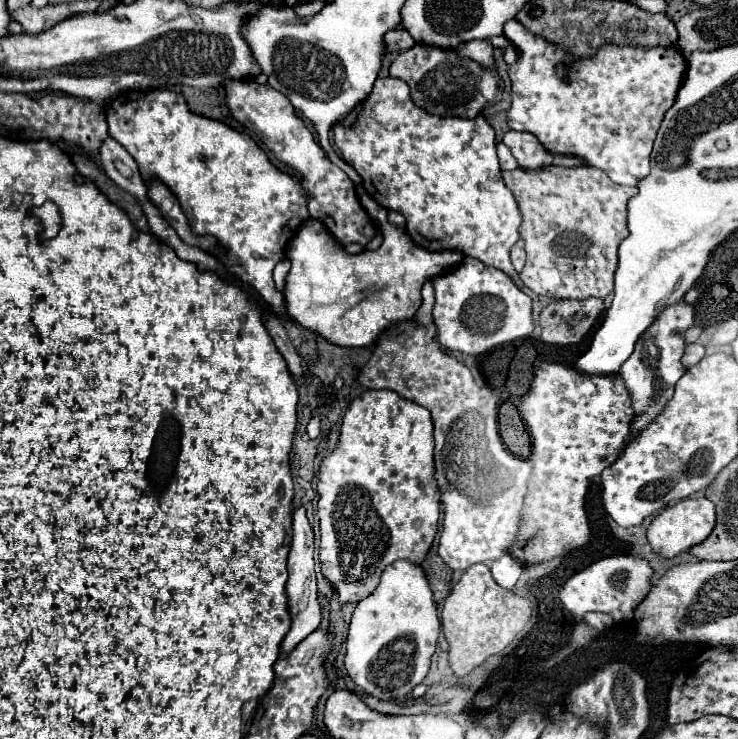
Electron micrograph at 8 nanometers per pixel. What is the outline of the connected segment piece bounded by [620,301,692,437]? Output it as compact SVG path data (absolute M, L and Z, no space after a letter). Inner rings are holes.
M678 301L676 305L664 307L654 319L654 323L636 341L634 353L620 367L620 375L624 377L626 387L630 389L632 405L636 411L632 423L634 437L640 435L652 423L652 419L656 419L656 415L664 409L668 399L672 399L674 385L684 373L680 357L684 353L684 333L690 327L692 327L692 305Z

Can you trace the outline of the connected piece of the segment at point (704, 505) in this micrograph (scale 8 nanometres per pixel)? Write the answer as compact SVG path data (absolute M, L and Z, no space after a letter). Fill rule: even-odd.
M706 497L698 499L682 499L676 505L666 507L660 515L656 515L646 531L646 539L650 547L660 553L662 557L676 557L682 551L688 551L690 547L698 545L704 541L716 525L716 513L714 513L714 503L708 501Z

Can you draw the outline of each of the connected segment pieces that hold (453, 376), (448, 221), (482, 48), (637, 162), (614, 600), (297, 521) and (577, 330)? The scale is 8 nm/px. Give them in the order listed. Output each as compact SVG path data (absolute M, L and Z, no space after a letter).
M412 319L398 321L386 327L374 343L374 351L370 361L360 369L358 381L366 389L390 389L400 397L414 401L426 407L432 415L434 423L434 463L436 463L436 481L440 487L440 501L444 503L444 525L440 533L438 553L442 561L452 571L464 571L470 565L496 561L508 553L516 537L516 529L520 523L522 499L526 493L526 483L530 477L530 463L526 459L514 457L506 451L500 435L498 435L498 397L486 385L478 387L472 379L470 369L440 349L436 341L436 325L420 325Z
M386 77L374 83L372 95L362 101L344 123L336 125L334 143L340 149L342 159L362 177L362 185L370 197L382 207L400 211L406 217L406 233L414 243L432 251L462 251L516 279L510 263L510 249L514 241L520 239L520 213L512 191L502 181L494 129L482 115L476 119L460 119L424 113L424 109L412 103L410 87L404 81Z
M468 41L468 43L460 45L460 49L456 49L456 51L460 53L460 57L474 59L482 67L494 67L494 57L492 57L490 41Z
M512 19L508 21L508 25L504 25L504 35L514 43L514 47L518 49L518 61L514 65L508 65L508 75L512 79L512 107L508 109L508 125L514 131L526 131L536 135L536 139L544 145L546 151L550 151L552 155L572 155L578 159L584 159L588 165L602 169L614 183L620 185L636 185L640 179L644 179L650 173L650 153L652 153L652 145L656 139L656 133L660 129L660 123L664 119L664 113L676 103L676 95L678 89L682 85L682 77L686 73L686 59L682 57L682 53L676 47L634 47L634 45L614 45L614 43L604 43L592 57L584 57L584 59L576 59L572 53L568 53L566 49L562 49L560 45L554 45L550 41L546 41L544 37L534 35L532 31L528 31L520 21Z
M612 555L588 565L584 571L572 575L564 587L560 589L560 601L564 609L576 619L582 621L582 615L588 611L608 613L616 623L630 621L634 615L636 605L646 597L650 591L652 567L646 559L634 555Z
M304 507L294 509L294 523L292 523L292 547L288 555L288 581L286 581L286 595L288 595L288 613L292 619L290 631L280 643L282 653L290 653L296 643L300 643L308 633L312 633L320 625L320 605L318 605L318 591L316 591L316 575L314 575L314 533L308 525Z
M590 297L584 301L556 299L540 313L540 339L550 345L576 345L594 327L604 301Z

